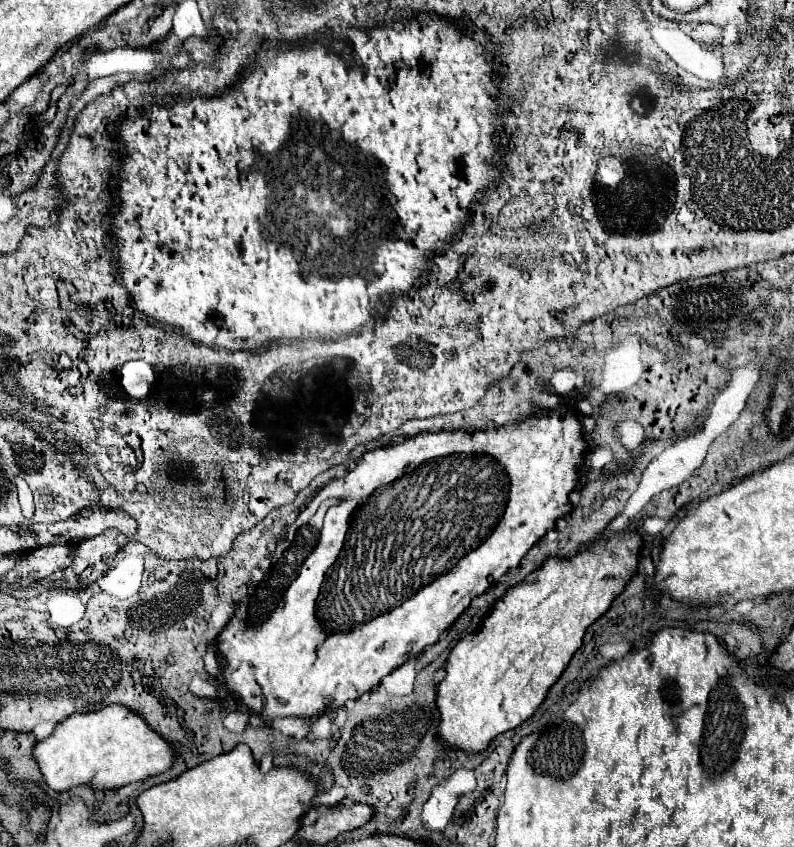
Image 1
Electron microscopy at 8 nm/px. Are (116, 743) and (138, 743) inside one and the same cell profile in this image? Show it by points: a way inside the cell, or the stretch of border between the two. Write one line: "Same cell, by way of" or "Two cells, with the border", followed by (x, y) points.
Same cell, by way of (125, 751)

